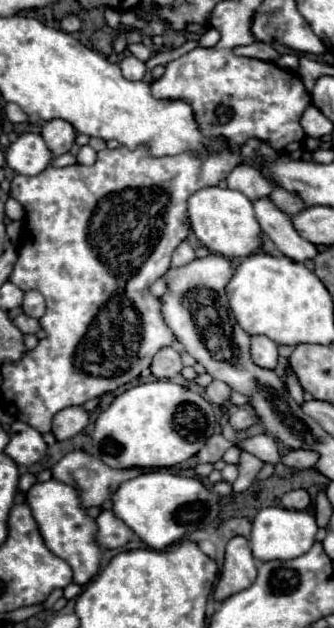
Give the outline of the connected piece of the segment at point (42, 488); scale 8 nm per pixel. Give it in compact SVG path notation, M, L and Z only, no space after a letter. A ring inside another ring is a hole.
M56 480L38 482L28 490L26 504L32 510L32 516L40 528L46 548L70 564L74 572L74 584L86 586L100 568L102 550L94 542L96 522L86 516L84 508L78 508L78 492L74 492L72 486L58 484Z

